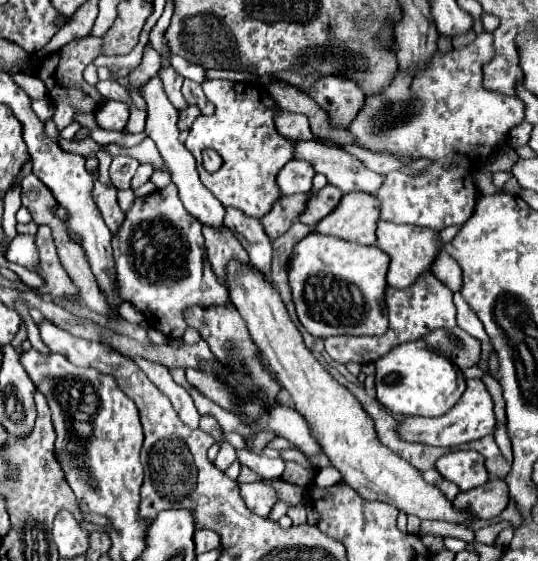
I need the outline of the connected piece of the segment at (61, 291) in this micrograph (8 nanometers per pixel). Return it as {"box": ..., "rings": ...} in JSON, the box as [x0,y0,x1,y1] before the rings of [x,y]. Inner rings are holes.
{"box":[34,225,78,299],"rings":[[[46,225],[38,227],[36,247],[38,247],[38,267],[36,267],[36,273],[44,279],[44,285],[36,287],[34,291],[38,295],[50,295],[50,297],[56,297],[56,299],[78,297],[76,285],[72,285],[72,279],[68,277],[66,269],[62,267],[62,263],[58,259],[50,227],[46,227]]]}

